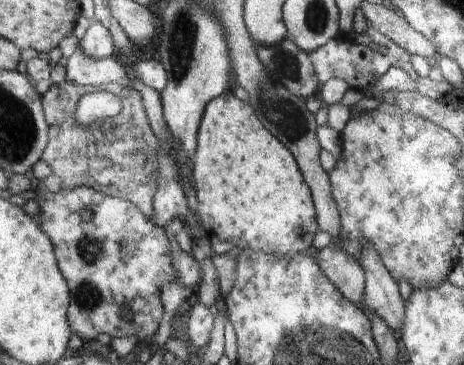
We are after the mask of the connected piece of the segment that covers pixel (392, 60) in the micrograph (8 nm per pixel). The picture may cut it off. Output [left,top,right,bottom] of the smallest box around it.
[308,25,420,92]

